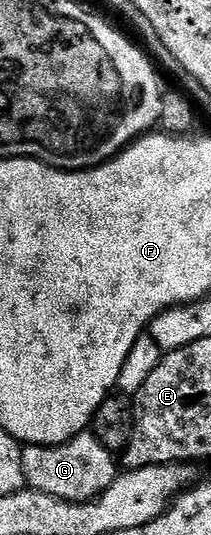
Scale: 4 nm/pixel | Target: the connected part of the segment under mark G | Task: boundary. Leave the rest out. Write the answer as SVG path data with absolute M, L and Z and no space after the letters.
M88 431L79 433L75 440L67 441L64 445L26 446L23 449L23 470L26 484L36 493L53 495L66 501L94 501L114 484L117 476L117 457L99 442L94 432Z

